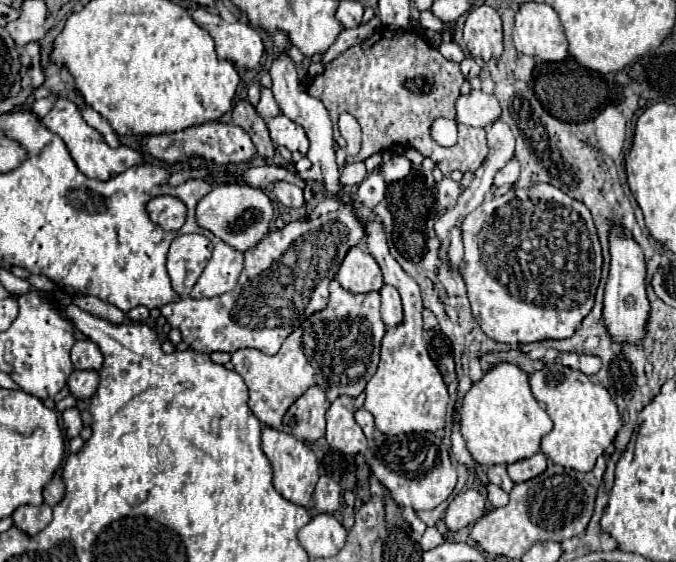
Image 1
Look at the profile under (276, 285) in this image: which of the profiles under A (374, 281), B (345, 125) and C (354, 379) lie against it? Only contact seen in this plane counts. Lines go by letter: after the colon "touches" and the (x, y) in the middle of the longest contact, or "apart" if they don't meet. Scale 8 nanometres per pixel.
A: touches (344, 258)
B: apart
C: touches (292, 331)

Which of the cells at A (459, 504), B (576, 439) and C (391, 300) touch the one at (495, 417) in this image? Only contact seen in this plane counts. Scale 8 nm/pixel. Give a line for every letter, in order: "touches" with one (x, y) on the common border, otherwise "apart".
A: apart
B: touches (544, 410)
C: apart

